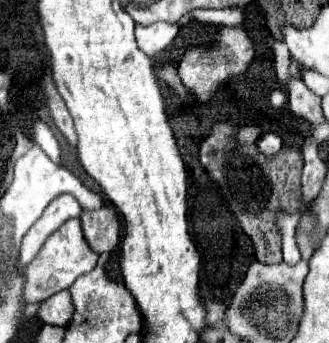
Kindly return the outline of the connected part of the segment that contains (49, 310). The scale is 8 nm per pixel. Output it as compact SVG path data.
M60 291L60 293L56 293L56 297L52 297L52 301L42 301L40 307L36 309L36 315L44 323L64 327L64 321L68 321L68 317L72 315L70 293L68 291Z

